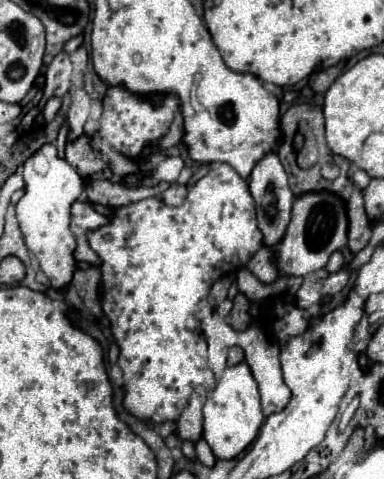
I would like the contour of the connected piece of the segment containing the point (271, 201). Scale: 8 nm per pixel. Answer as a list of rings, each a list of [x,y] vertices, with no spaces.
[[[268,153],[264,159],[260,159],[256,163],[256,167],[252,169],[250,175],[250,193],[256,201],[256,217],[258,217],[258,229],[264,235],[264,247],[272,247],[278,245],[286,233],[288,221],[290,221],[290,213],[292,213],[292,203],[294,203],[294,195],[288,187],[288,177],[286,171],[278,159],[276,153]]]

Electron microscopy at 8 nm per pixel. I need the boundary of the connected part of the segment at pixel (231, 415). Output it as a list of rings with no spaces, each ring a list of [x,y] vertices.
[[[246,363],[236,367],[228,367],[220,377],[212,397],[204,405],[204,439],[208,441],[216,459],[234,459],[238,457],[258,435],[264,423],[264,415],[260,409],[258,385]]]

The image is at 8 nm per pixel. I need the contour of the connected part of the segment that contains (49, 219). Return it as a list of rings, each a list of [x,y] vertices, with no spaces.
[[[44,145],[24,163],[24,197],[16,203],[16,217],[24,235],[26,247],[36,255],[42,273],[50,279],[56,291],[64,291],[76,271],[76,239],[70,231],[70,207],[82,195],[84,181],[68,161],[58,159],[54,145]]]

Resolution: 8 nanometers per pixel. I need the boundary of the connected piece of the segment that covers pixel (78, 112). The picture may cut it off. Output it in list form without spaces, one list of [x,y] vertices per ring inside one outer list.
[[[72,87],[70,93],[72,93],[72,105],[68,111],[68,127],[70,127],[68,141],[76,141],[78,137],[84,135],[84,125],[90,115],[92,99],[88,97],[88,93],[82,87]]]

